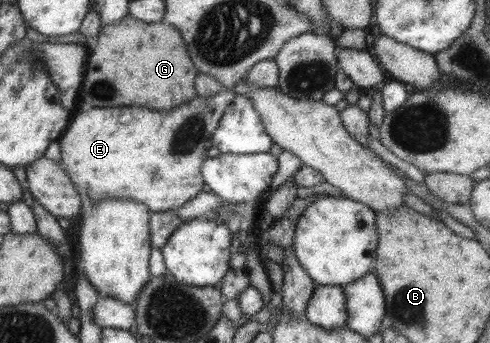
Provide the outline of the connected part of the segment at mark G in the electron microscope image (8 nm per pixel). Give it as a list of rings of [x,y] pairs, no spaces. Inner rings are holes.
[[[125,17],[123,23],[103,26],[99,31],[94,47],[89,50],[86,72],[79,88],[79,96],[93,107],[149,107],[155,111],[173,111],[181,103],[198,97],[195,88],[197,69],[189,59],[187,45],[183,43],[179,31],[165,23],[147,25],[133,17]]]

